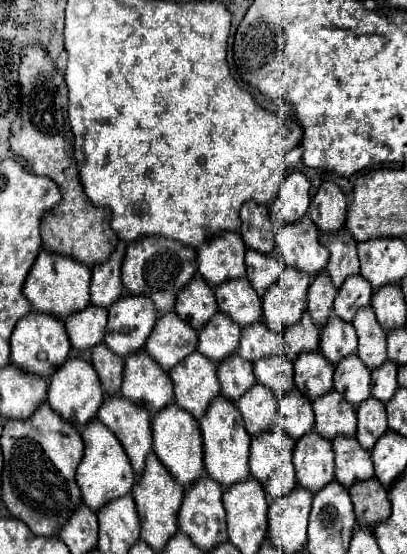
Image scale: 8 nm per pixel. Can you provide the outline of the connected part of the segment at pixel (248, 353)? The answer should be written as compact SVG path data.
M264 321L242 329L238 351L244 359L254 363L262 357L278 353L280 349L282 349L282 339L274 331L268 331L268 327L264 327Z

